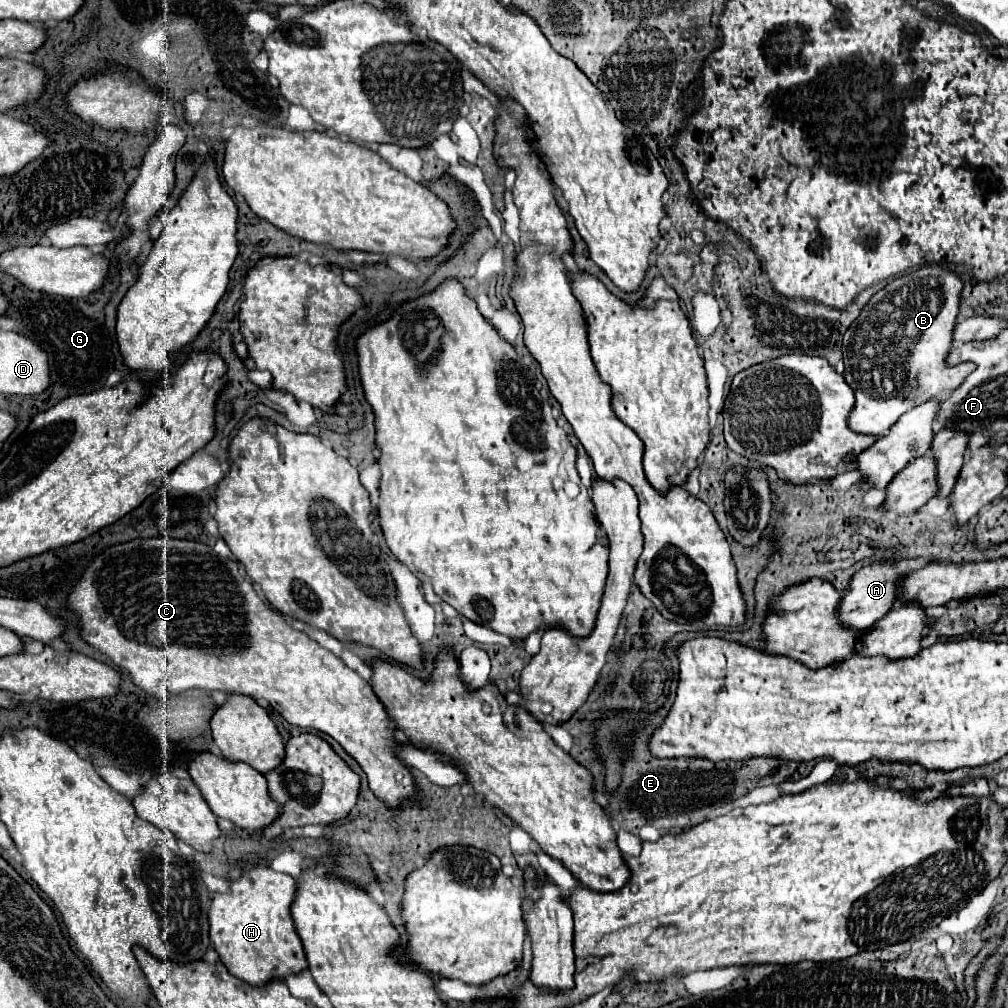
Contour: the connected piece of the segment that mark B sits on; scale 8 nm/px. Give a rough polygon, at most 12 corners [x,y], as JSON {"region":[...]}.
{"region":[[888,282],[844,334],[848,418],[886,434],[956,390],[946,362],[964,282]]}

